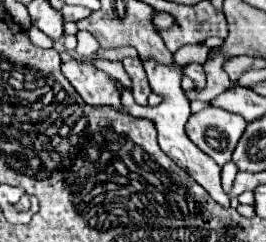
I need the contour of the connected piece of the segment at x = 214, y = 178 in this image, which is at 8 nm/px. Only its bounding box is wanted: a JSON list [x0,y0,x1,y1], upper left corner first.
[121,62,229,206]

